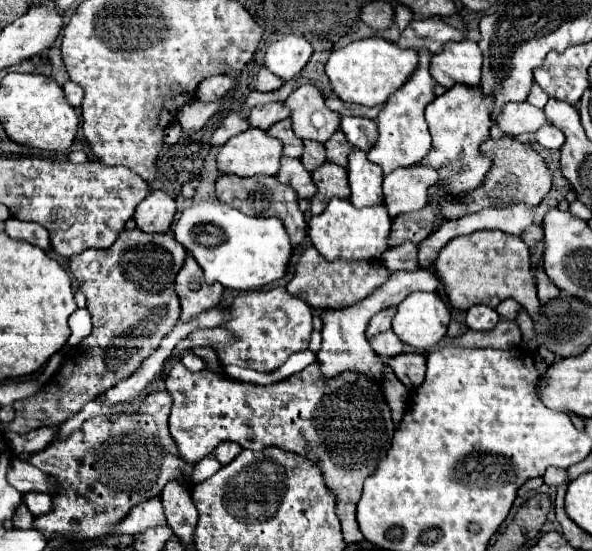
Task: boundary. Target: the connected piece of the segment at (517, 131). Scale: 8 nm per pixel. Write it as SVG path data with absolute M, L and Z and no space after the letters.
M523 101L523 103L507 103L501 115L497 117L497 123L507 135L523 135L535 133L539 127L549 123L549 119L545 119L543 109Z

